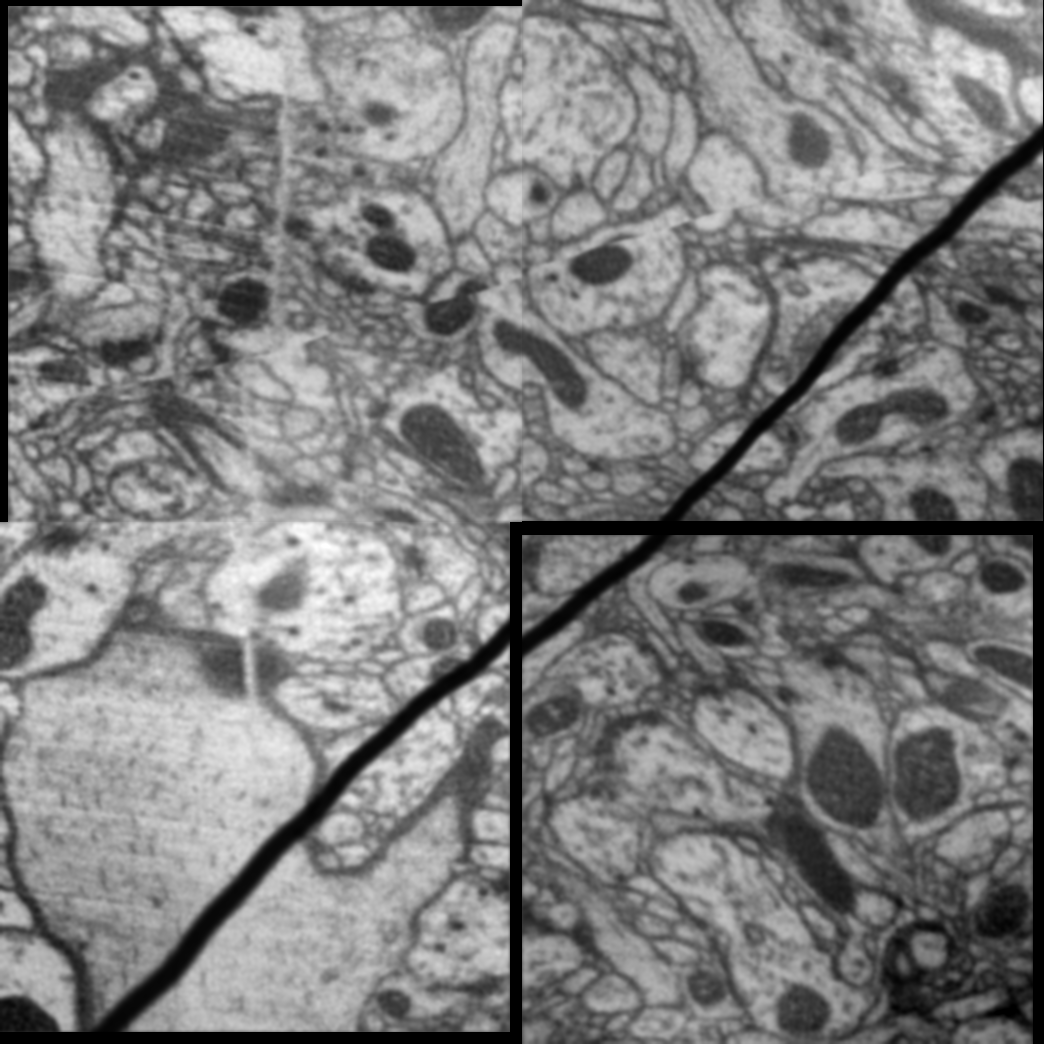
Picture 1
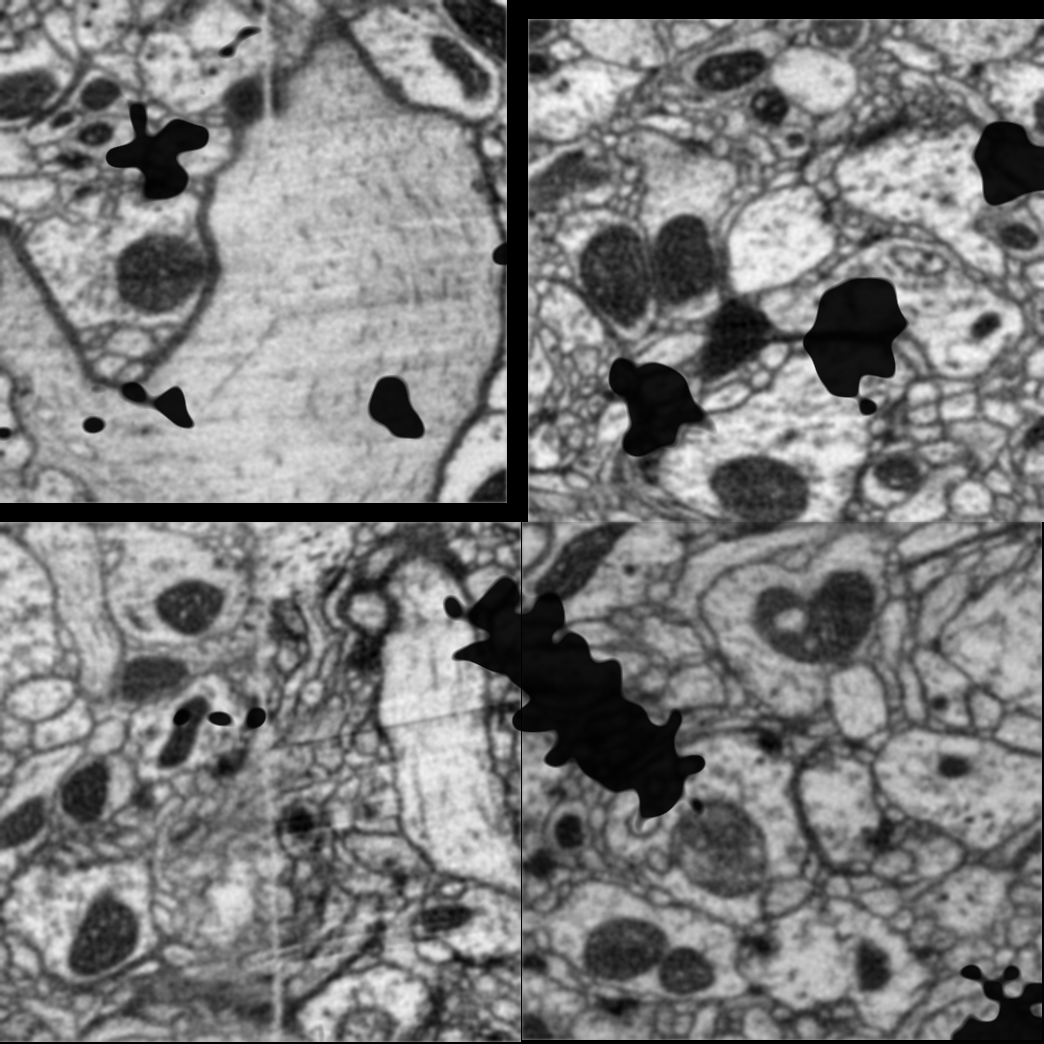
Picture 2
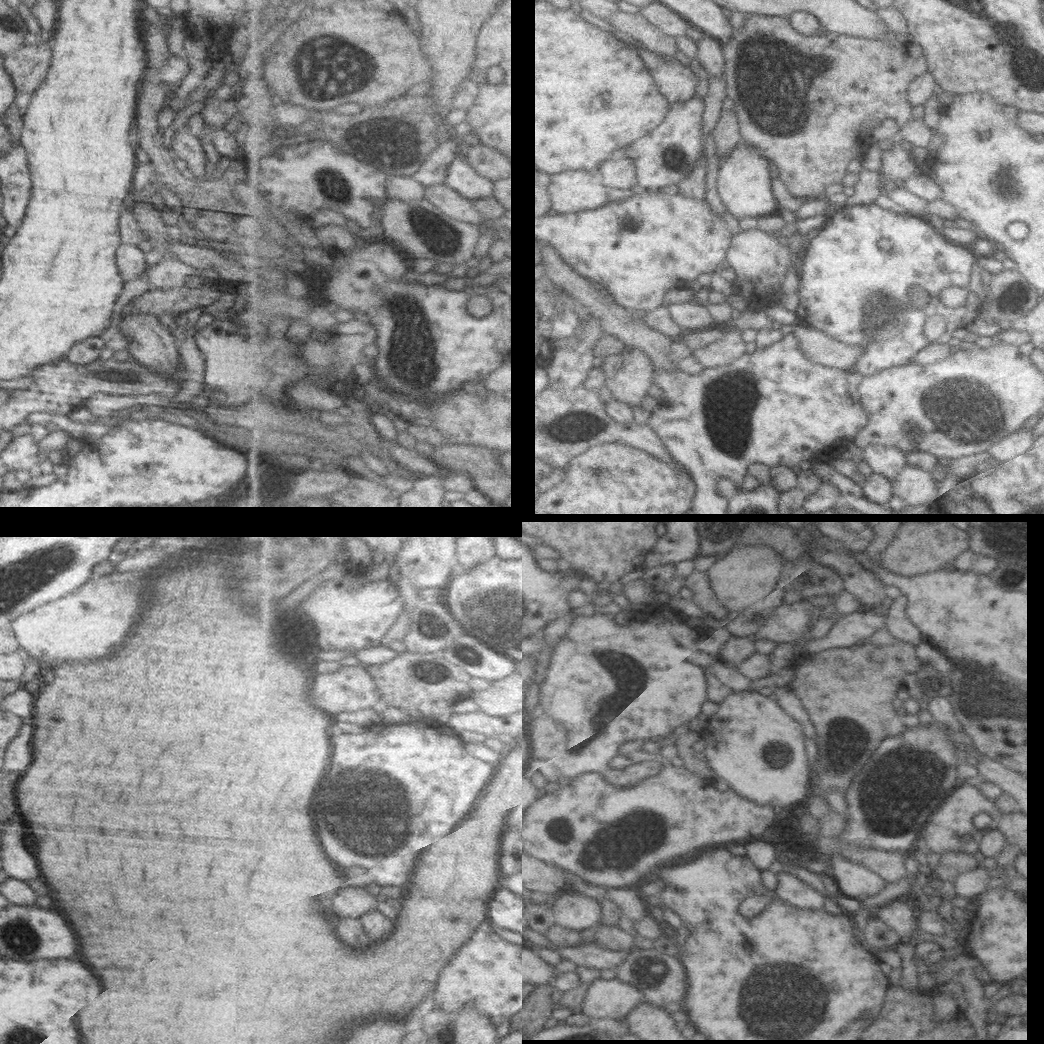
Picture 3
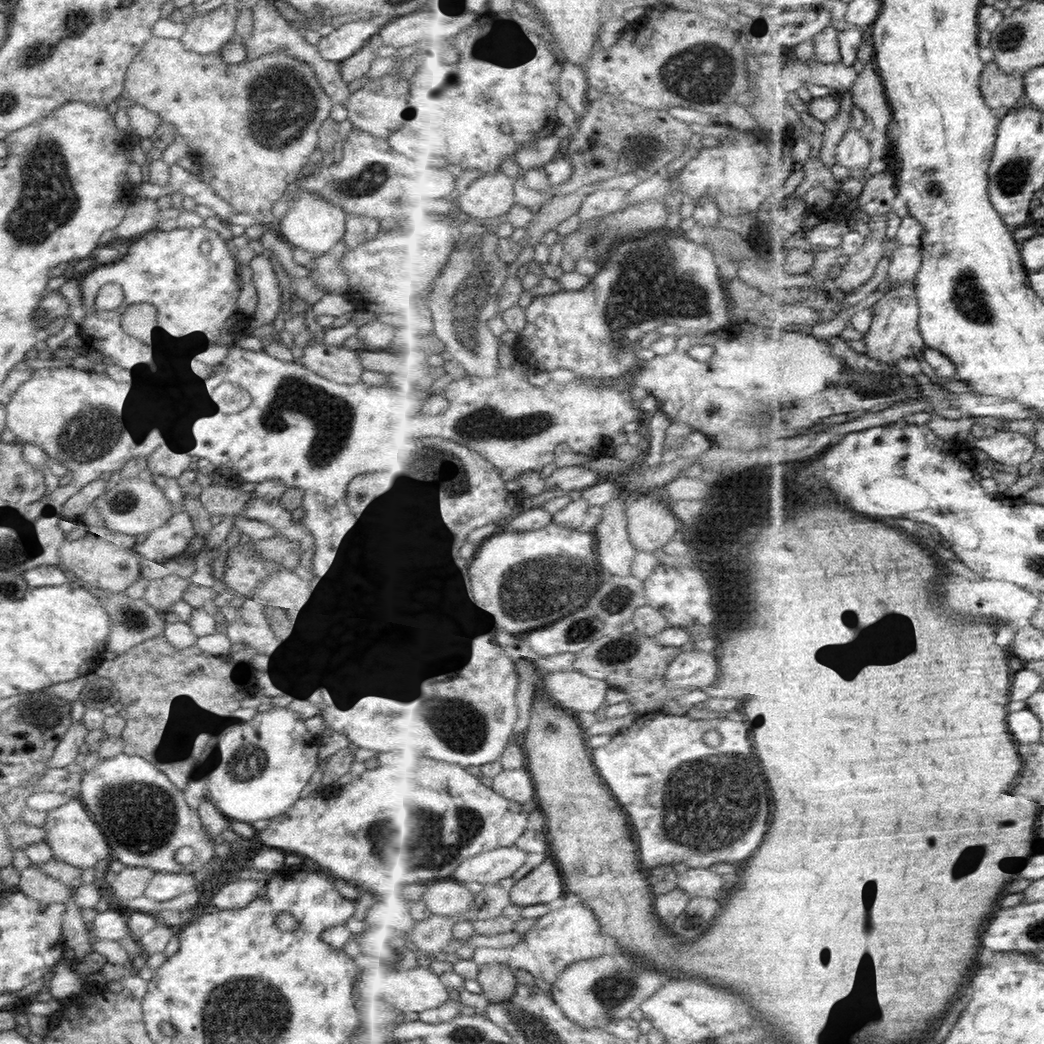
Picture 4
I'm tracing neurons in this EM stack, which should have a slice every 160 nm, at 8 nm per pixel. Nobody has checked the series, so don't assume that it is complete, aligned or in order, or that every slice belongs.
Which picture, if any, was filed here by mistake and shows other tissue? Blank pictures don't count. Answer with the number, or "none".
none

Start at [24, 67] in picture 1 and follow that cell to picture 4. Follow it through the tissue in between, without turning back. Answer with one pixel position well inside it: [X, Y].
[1003, 90]

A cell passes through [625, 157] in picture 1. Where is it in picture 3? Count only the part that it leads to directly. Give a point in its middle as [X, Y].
[620, 174]

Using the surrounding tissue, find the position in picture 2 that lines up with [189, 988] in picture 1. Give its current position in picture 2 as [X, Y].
[298, 495]

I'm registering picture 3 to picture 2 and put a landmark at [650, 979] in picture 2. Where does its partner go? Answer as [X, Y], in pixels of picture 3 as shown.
[941, 437]

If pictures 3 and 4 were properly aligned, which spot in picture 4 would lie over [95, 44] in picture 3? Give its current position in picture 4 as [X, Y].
[934, 53]

